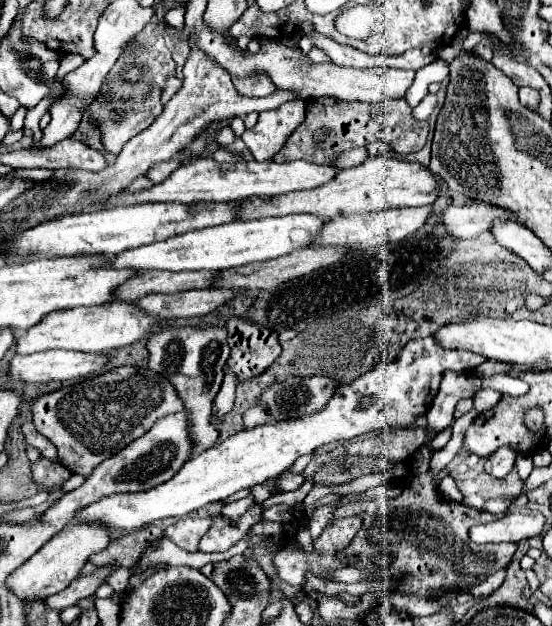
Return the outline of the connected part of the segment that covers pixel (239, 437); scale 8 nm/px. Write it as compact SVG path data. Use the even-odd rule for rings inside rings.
M433 337L413 339L399 351L395 361L377 363L371 371L353 383L339 387L323 411L295 421L265 423L239 431L227 437L223 443L199 453L197 457L191 457L167 483L161 483L151 491L107 495L89 507L79 509L75 517L79 523L97 523L117 533L137 531L143 525L165 517L183 517L207 503L221 501L241 489L251 489L253 485L275 479L287 471L297 457L311 453L327 443L349 441L357 435L387 427L411 425L415 419L425 415L429 403L435 399L443 371L471 371L483 361L485 357L469 351L441 349L435 345ZM365 395L373 397L373 405L359 411L357 405Z

